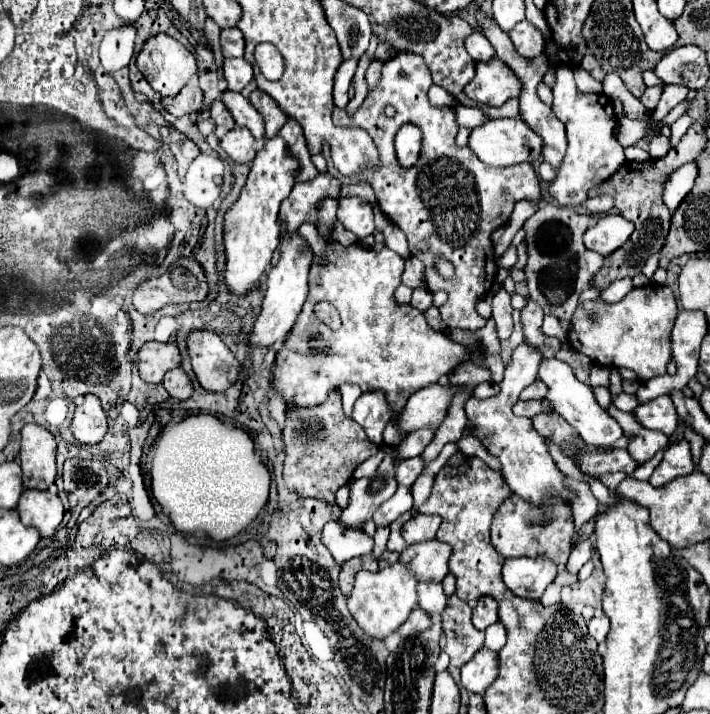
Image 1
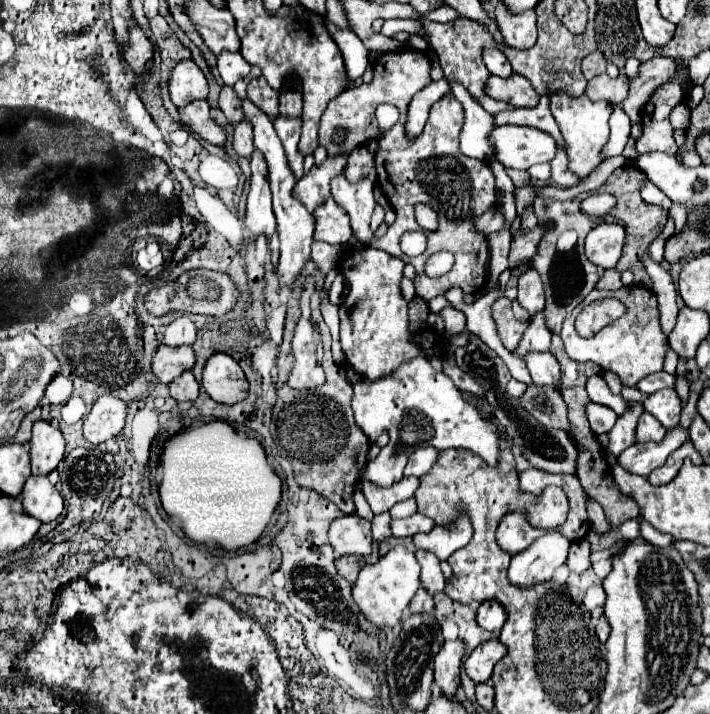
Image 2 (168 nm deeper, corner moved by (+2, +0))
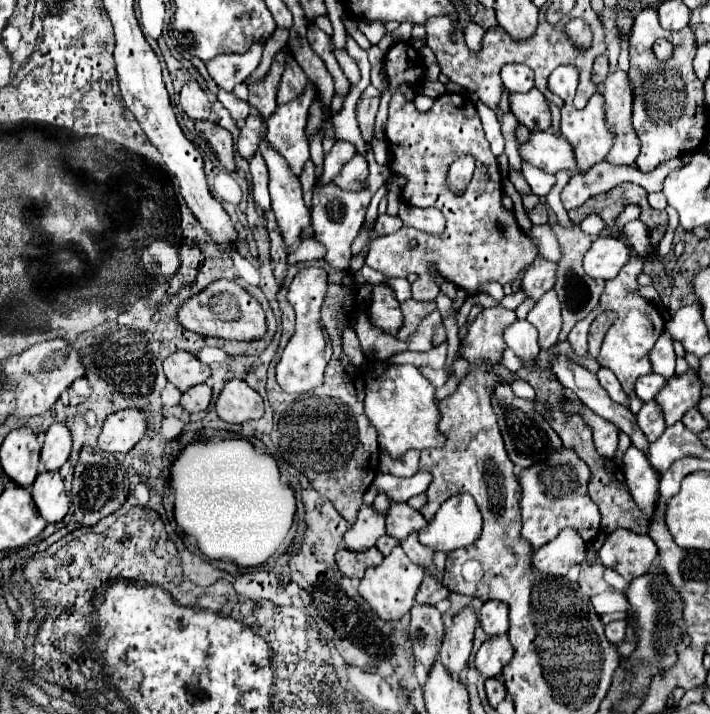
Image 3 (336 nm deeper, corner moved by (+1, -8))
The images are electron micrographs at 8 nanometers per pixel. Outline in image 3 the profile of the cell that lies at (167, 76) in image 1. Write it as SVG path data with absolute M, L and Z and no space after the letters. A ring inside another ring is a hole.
M189 80L181 90L181 108L191 120L209 120L211 102L195 80Z

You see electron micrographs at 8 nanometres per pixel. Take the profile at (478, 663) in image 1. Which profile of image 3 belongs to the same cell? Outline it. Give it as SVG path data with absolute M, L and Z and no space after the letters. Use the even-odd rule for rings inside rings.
M493 636L493 638L487 638L483 642L483 646L479 648L475 664L481 674L491 678L491 676L501 674L503 666L511 660L511 656L513 656L513 646L509 644L509 638L507 636Z

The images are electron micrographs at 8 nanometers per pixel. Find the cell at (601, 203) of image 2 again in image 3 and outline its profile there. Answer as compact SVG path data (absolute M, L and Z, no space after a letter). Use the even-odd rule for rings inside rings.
M587 216L583 222L581 222L581 230L585 232L585 234L589 234L591 238L597 238L599 236L599 232L605 228L605 222L599 218L599 216Z

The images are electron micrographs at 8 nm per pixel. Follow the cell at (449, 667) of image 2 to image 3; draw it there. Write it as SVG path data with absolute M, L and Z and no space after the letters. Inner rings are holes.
M463 608L457 616L453 616L453 624L445 630L439 660L453 676L459 676L459 672L465 668L469 660L475 628L477 628L475 610Z

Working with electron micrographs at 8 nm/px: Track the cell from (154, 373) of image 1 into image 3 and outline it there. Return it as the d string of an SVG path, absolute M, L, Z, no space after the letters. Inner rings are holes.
M179 350L171 354L165 362L165 376L171 384L175 384L181 392L187 392L191 386L205 382L211 376L211 370L207 364L203 364L195 354Z

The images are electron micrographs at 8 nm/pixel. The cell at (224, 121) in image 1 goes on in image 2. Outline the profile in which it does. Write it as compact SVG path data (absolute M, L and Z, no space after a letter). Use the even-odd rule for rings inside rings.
M222 86L218 104L220 104L220 110L224 112L224 116L228 118L230 124L236 126L236 124L244 118L242 110L240 110L240 98L236 96L236 92L234 92L230 86Z

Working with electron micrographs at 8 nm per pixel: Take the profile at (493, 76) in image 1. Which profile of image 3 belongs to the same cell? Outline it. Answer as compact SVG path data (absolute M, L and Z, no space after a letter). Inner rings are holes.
M533 88L525 94L511 94L509 104L511 104L511 112L517 116L517 120L523 122L531 132L551 128L549 104L537 88Z

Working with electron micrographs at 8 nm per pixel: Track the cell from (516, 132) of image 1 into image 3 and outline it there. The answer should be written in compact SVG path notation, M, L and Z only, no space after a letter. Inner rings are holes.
M533 132L531 140L521 146L519 154L523 160L545 170L547 174L577 170L573 146L563 136L555 136L551 132Z

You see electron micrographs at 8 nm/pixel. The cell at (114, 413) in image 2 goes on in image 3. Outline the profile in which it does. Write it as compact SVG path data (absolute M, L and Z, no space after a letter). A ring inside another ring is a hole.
M139 408L111 414L101 430L99 448L107 452L129 452L147 432L147 420Z

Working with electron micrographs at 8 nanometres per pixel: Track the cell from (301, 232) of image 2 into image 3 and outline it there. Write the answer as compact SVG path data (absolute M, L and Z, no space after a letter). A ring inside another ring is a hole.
M265 140L261 142L259 152L269 166L271 204L273 204L273 212L277 216L279 228L283 232L283 242L289 248L293 248L295 244L301 242L301 238L299 238L301 230L311 224L309 210L303 204L299 178L291 174L283 156L279 156L279 152L269 148Z

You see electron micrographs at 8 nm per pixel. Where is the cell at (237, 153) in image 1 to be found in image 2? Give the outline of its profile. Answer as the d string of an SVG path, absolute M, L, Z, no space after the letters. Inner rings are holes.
M246 118L240 124L234 126L232 148L236 150L238 156L244 156L244 158L250 158L250 154L254 152L254 146L252 146L252 124Z

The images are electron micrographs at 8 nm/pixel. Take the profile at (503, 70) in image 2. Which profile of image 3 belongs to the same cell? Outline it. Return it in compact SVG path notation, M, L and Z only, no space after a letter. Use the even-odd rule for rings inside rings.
M507 64L501 70L501 80L509 92L529 92L535 86L533 70L525 64Z

